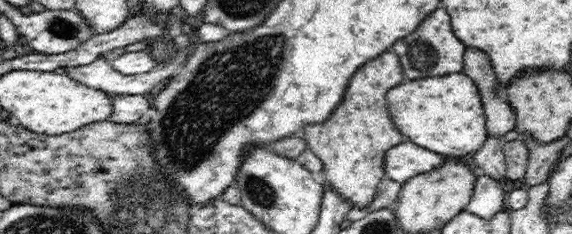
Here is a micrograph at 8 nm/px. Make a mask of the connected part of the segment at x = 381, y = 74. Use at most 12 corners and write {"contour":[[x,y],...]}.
{"contour":[[390,50],[362,65],[334,115],[301,136],[325,185],[370,208],[385,155],[405,143],[386,95]]}

